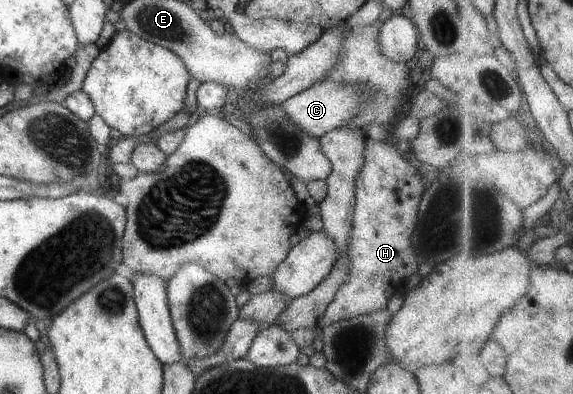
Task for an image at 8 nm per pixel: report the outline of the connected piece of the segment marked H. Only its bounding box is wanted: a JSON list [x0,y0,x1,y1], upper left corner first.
[318,137,423,328]

